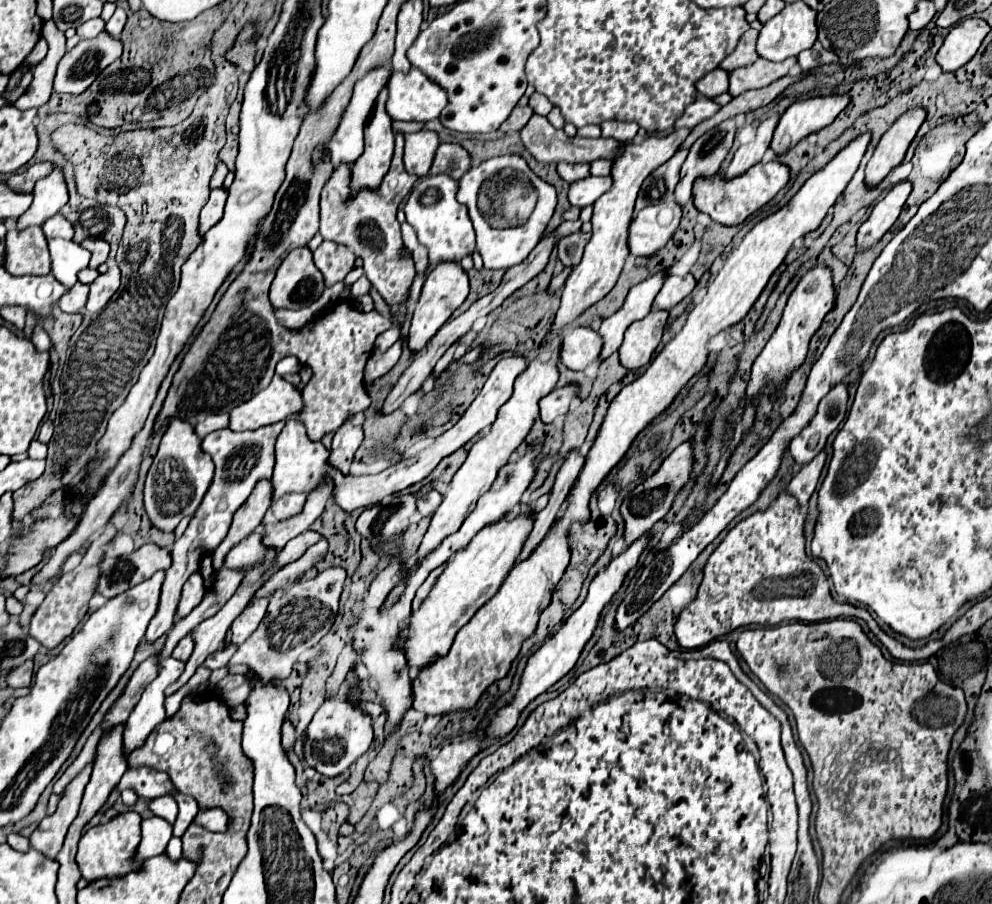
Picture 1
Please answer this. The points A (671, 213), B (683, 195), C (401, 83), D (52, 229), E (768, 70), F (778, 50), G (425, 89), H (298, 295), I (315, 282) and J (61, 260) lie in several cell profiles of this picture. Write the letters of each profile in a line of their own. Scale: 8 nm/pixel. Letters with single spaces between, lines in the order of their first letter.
A
B
C G
D
E
F
H I
J

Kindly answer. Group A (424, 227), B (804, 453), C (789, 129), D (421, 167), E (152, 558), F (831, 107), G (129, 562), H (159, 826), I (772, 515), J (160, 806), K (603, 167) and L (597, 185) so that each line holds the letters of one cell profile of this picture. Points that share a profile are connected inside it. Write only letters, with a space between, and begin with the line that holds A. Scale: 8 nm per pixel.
A
B
C F
D
E G
H
I
J
K
L

